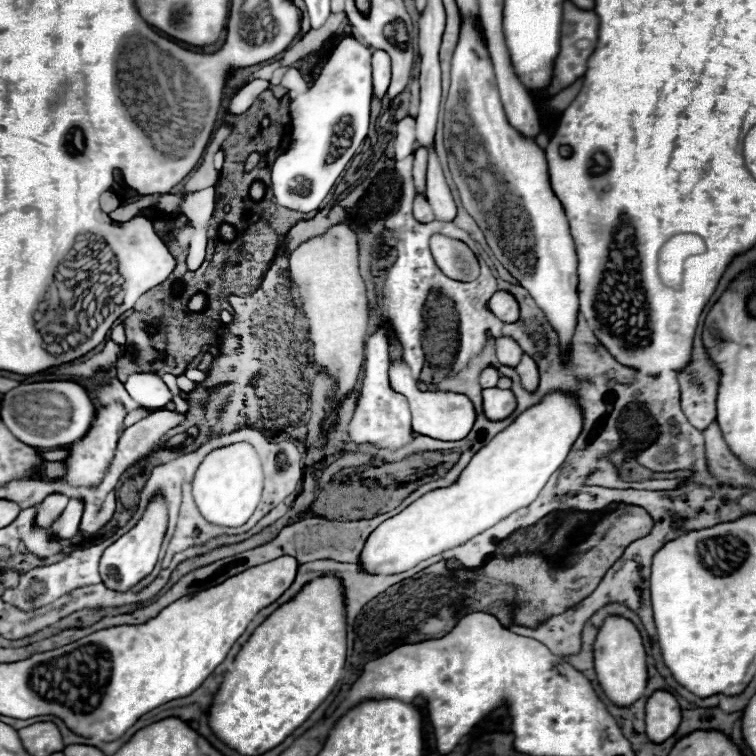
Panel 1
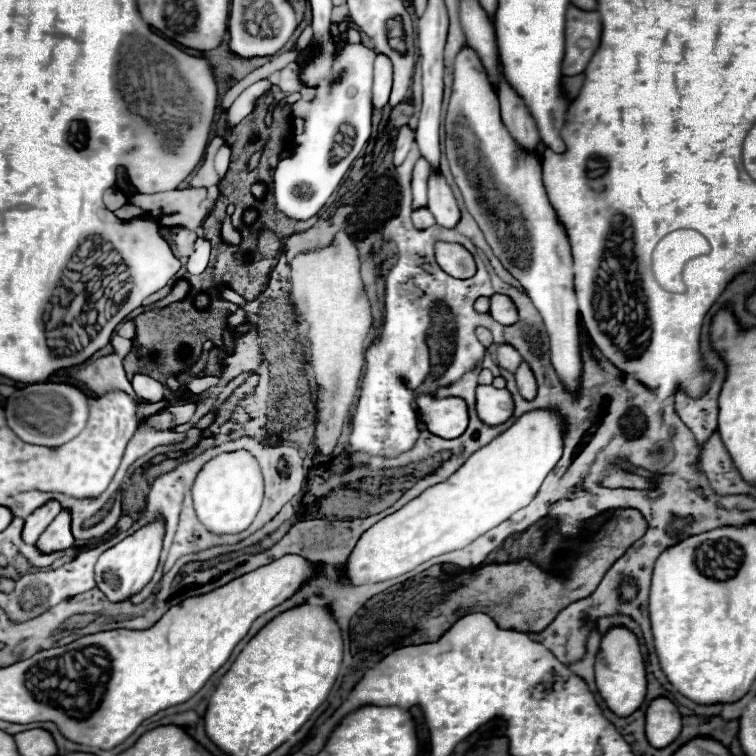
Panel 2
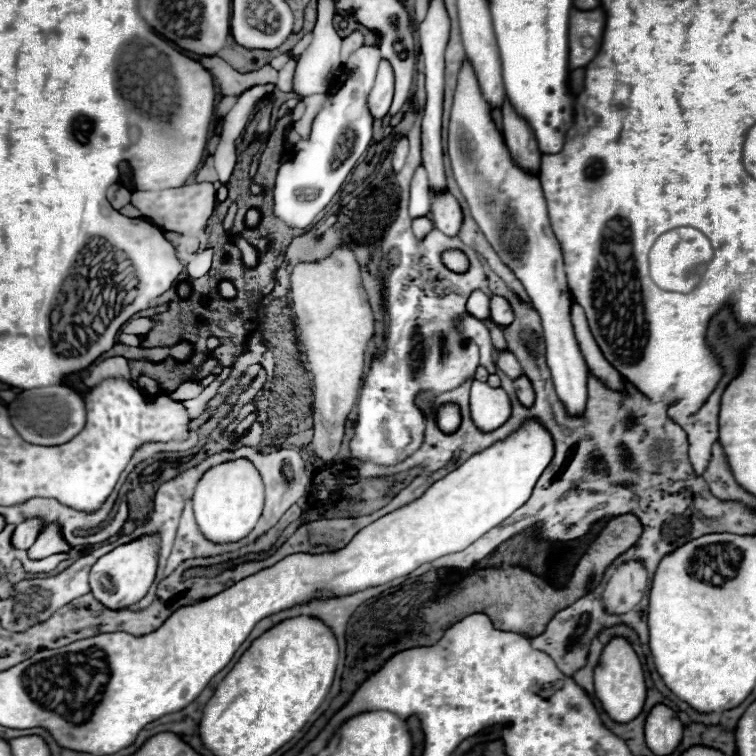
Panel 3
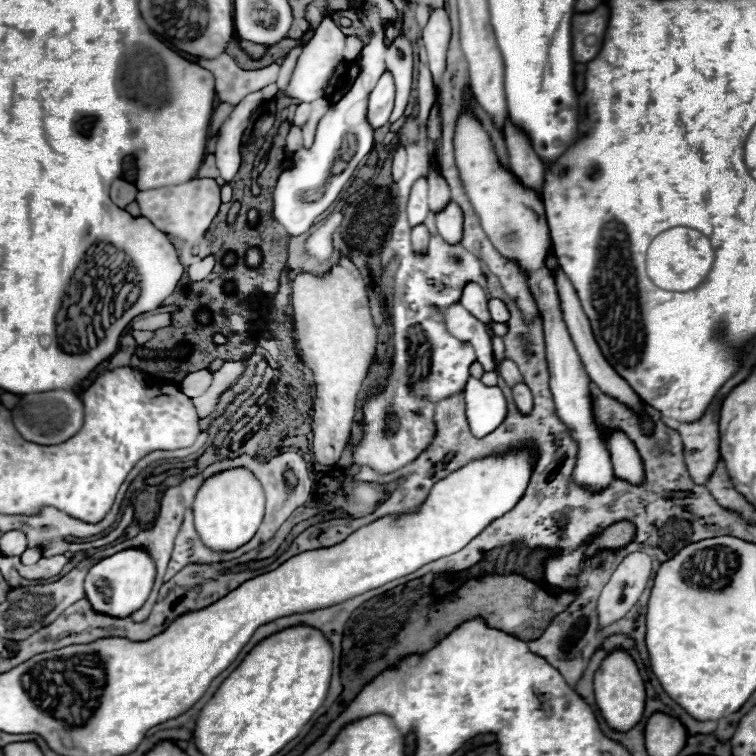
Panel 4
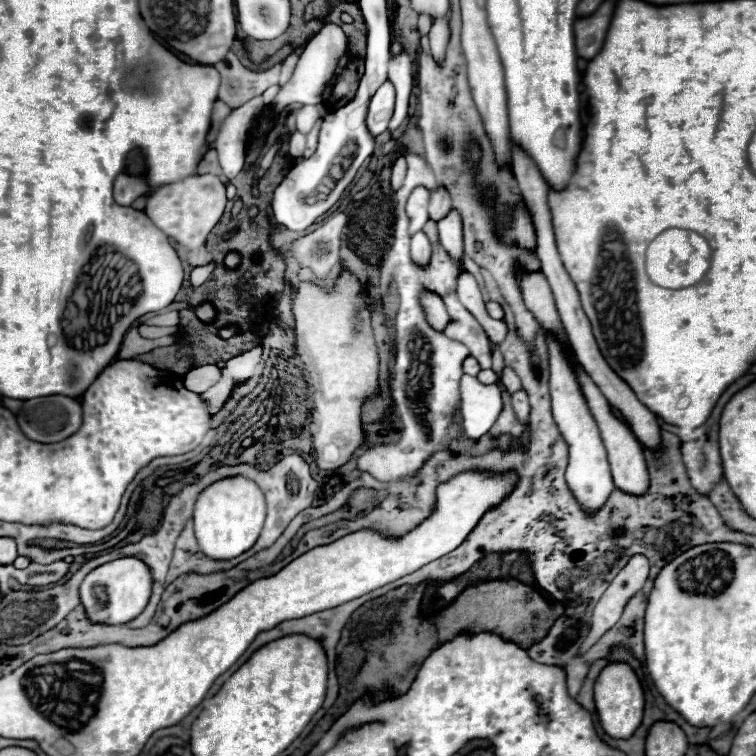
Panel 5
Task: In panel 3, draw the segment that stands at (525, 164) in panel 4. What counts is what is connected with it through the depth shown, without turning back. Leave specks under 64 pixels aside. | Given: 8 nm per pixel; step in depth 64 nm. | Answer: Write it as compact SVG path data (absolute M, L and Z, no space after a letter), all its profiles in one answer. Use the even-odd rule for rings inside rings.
M508 96L504 98L504 104L502 104L500 112L502 112L504 136L508 140L508 148L510 148L512 156L516 158L516 162L524 170L540 172L540 156L542 154L538 150L536 136L534 136L530 124L516 112L516 108L508 100Z

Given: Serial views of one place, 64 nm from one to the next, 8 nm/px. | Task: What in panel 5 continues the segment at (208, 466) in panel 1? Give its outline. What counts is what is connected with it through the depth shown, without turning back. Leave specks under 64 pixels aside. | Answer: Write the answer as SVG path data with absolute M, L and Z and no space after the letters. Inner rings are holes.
M230 476L200 492L194 506L194 532L200 548L214 560L228 560L248 550L266 520L266 500L260 486L246 476Z

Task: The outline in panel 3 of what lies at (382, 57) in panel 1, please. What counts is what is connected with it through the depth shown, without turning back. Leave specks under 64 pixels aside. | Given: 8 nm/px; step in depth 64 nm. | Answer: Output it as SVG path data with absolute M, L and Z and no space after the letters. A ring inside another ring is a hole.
M382 58L378 64L374 88L372 88L370 98L368 98L370 114L374 118L384 118L390 104L392 104L392 96L394 96L394 72L392 72L392 66L388 64L388 60Z

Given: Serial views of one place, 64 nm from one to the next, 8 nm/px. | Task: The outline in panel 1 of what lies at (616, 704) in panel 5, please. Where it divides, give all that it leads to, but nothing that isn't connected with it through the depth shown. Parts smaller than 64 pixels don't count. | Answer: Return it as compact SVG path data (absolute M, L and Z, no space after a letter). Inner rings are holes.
M608 616L598 628L594 640L594 668L598 682L606 696L618 706L630 706L636 702L646 688L646 650L638 628L624 616Z

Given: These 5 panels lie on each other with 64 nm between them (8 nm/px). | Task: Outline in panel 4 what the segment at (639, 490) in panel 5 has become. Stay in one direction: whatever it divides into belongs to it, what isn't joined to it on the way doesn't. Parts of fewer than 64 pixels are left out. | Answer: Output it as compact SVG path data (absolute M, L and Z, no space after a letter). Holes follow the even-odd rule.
M622 432L612 434L612 438L608 442L608 450L612 456L614 474L618 478L624 478L632 484L640 484L644 480L642 460L640 460L634 444L626 438L626 434L622 434Z

